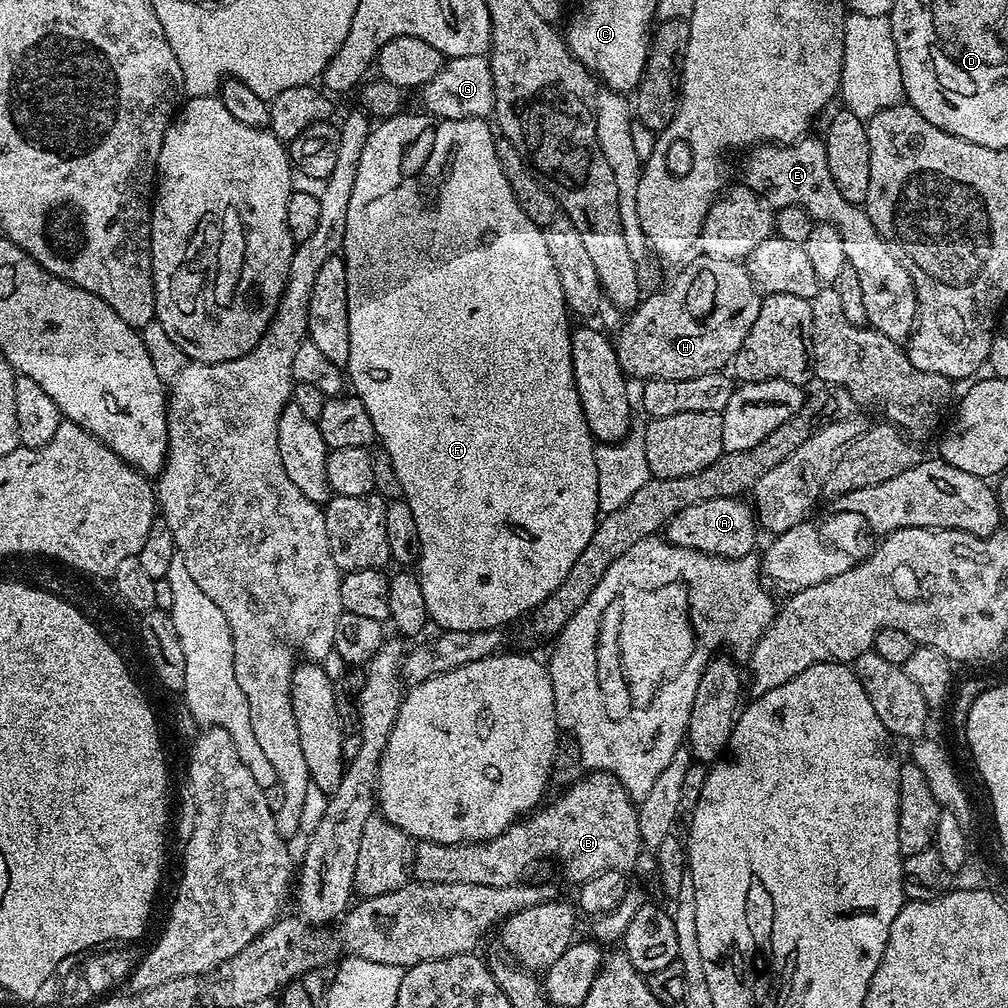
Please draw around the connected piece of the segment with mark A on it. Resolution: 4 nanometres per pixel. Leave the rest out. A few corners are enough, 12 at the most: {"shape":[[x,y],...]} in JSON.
{"shape":[[738,496],[686,506],[668,543],[725,558],[749,555],[758,521]]}

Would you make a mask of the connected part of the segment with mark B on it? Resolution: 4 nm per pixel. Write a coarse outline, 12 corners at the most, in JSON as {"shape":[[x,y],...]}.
{"shape":[[589,771],[487,840],[419,841],[421,884],[521,883],[560,856],[579,886],[627,873],[640,814]]}

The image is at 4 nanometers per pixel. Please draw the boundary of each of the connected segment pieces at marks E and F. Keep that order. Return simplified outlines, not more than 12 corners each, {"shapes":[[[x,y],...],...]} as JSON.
{"shapes":[[[823,139],[753,147],[743,187],[833,224],[866,318],[907,341],[916,291],[859,204],[830,178]],[[381,119],[351,391],[428,619],[527,617],[601,508],[487,119]]]}

